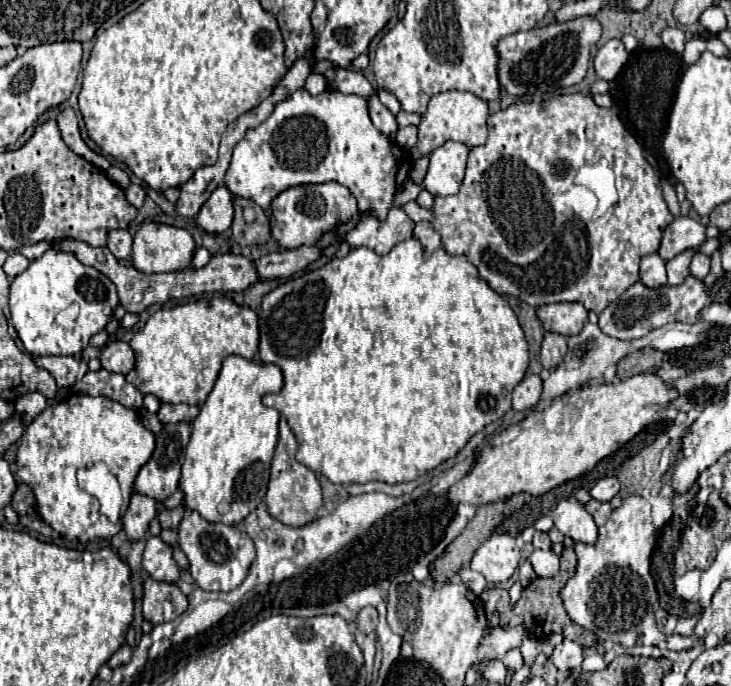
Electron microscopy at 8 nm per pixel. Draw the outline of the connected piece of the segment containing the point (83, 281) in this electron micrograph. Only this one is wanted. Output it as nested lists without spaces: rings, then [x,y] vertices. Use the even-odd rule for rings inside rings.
[[[48,249],[42,257],[34,259],[10,285],[10,319],[30,355],[80,353],[88,347],[88,339],[106,327],[116,305],[116,285],[94,267],[82,265],[74,253],[60,249]],[[72,303],[80,305],[80,313],[74,321],[74,329],[64,329],[56,323],[56,315]]]

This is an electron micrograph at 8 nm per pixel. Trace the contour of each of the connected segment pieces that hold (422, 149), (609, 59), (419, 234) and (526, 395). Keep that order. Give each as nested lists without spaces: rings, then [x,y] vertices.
[[[446,91],[434,95],[428,103],[426,115],[422,117],[422,123],[418,125],[418,145],[410,151],[412,159],[430,155],[434,149],[438,149],[438,145],[444,145],[446,141],[460,141],[468,147],[484,145],[488,133],[486,119],[488,119],[488,103],[472,93]]]
[[[610,39],[608,43],[604,43],[596,57],[594,57],[594,69],[596,69],[596,75],[600,79],[606,79],[606,81],[612,81],[622,65],[628,61],[628,51],[624,49],[624,43],[620,39]]]
[[[420,221],[414,227],[414,237],[422,243],[422,247],[426,249],[426,253],[432,253],[434,249],[440,247],[440,235],[436,233],[436,229],[432,227],[430,221]]]
[[[526,373],[524,379],[512,391],[512,409],[526,411],[534,407],[540,399],[540,393],[542,393],[542,379],[534,373]]]

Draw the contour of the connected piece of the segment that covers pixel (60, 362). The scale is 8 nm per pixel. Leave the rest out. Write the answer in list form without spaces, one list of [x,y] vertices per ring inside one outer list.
[[[36,357],[34,361],[36,365],[50,371],[58,387],[72,387],[76,383],[80,371],[78,357]]]

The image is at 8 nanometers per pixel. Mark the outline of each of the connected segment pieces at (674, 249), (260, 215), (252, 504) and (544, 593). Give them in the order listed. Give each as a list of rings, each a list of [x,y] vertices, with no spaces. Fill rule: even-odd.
[[[676,217],[666,227],[666,231],[662,235],[662,243],[660,243],[658,255],[664,261],[670,261],[676,255],[680,255],[682,251],[698,247],[704,239],[706,239],[704,225],[700,225],[698,221],[694,221],[690,217]]]
[[[233,195],[234,205],[236,205],[236,213],[234,213],[234,223],[232,223],[232,237],[238,241],[238,245],[248,247],[248,245],[260,245],[266,243],[270,239],[270,223],[268,223],[268,215],[254,203],[244,201],[240,197]],[[244,207],[252,207],[256,211],[256,221],[254,223],[246,223],[242,219],[242,209]]]
[[[228,355],[222,363],[220,375],[212,393],[202,405],[198,417],[192,421],[192,437],[186,447],[186,461],[182,465],[180,489],[184,491],[184,509],[198,511],[210,523],[238,525],[242,523],[266,495],[270,479],[270,461],[278,443],[278,419],[276,409],[262,405],[264,393],[276,393],[282,389],[282,373],[276,365],[260,365],[238,355]]]
[[[564,547],[560,559],[562,559],[560,573],[558,573],[556,577],[552,577],[552,579],[536,579],[536,581],[532,581],[528,587],[524,587],[524,589],[522,589],[522,597],[520,597],[520,601],[516,603],[516,607],[510,607],[510,605],[508,605],[506,589],[502,589],[502,587],[486,589],[486,591],[480,595],[480,599],[482,599],[484,607],[486,607],[486,611],[488,611],[488,609],[490,609],[490,611],[496,609],[496,611],[500,613],[500,625],[502,625],[502,627],[508,627],[508,625],[514,627],[514,625],[522,623],[534,637],[540,637],[540,639],[548,637],[550,633],[564,633],[564,629],[570,627],[570,637],[574,639],[574,637],[578,635],[578,627],[572,625],[572,621],[570,621],[568,615],[562,615],[564,605],[562,605],[560,595],[558,595],[558,591],[564,587],[564,583],[566,583],[566,581],[574,575],[574,571],[576,571],[576,553],[574,553],[574,549],[572,549],[572,547]]]

